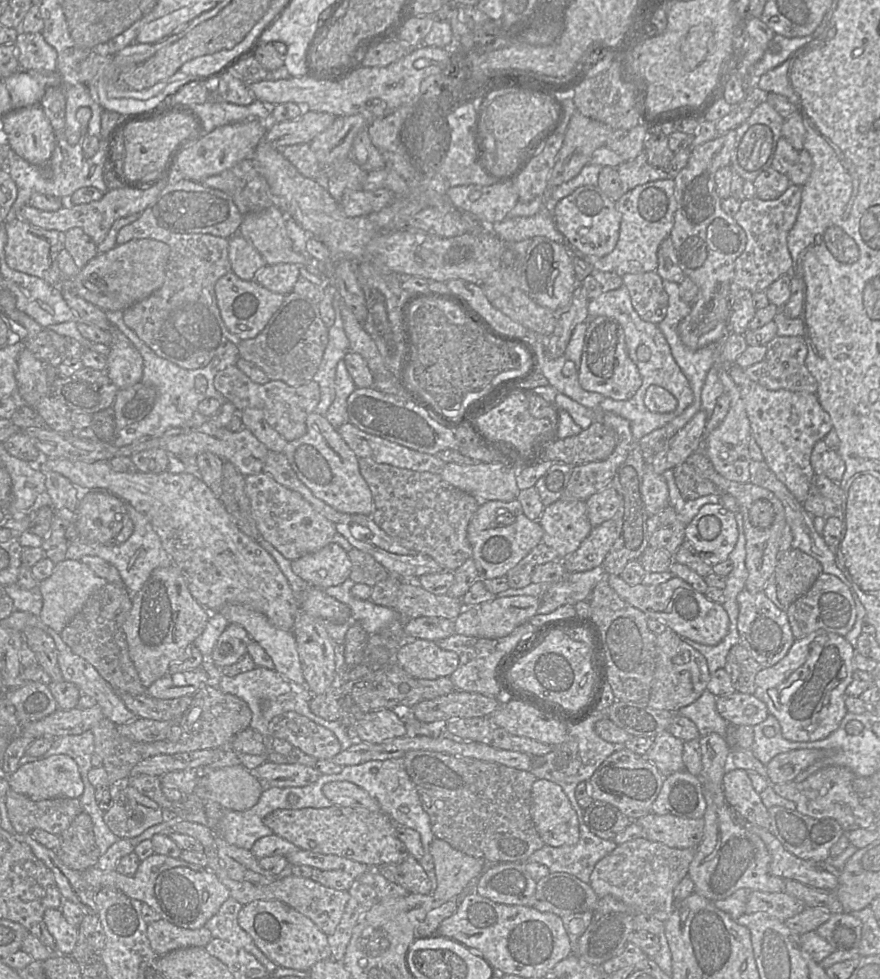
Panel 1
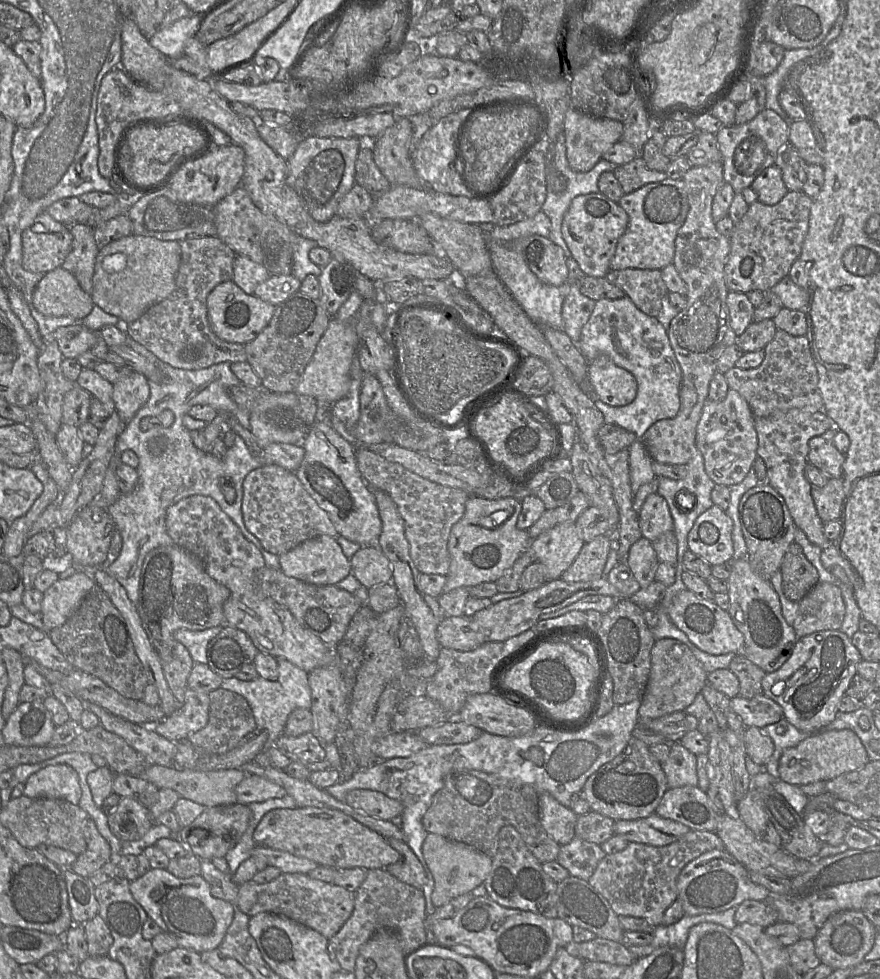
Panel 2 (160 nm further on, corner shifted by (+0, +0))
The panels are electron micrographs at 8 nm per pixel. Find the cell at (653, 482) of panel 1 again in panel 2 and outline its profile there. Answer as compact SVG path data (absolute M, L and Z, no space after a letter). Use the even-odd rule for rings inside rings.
M652 493L646 498L639 512L639 526L642 537L651 542L665 532L674 531L668 504L658 493Z

